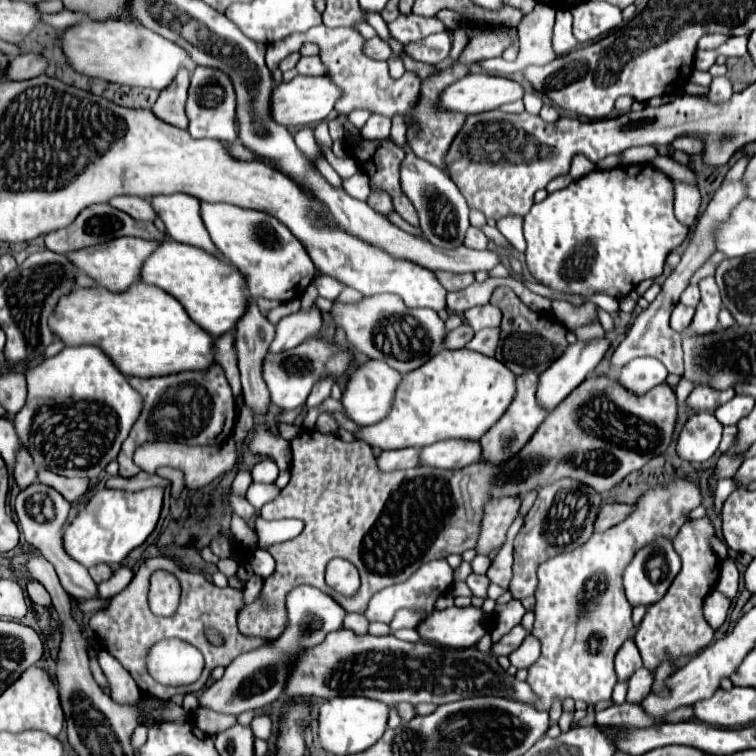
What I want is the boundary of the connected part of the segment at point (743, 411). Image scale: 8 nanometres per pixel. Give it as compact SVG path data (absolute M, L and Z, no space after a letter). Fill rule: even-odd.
M735 394L727 404L719 406L715 410L715 418L723 424L723 426L729 426L729 424L737 424L741 418L745 418L751 410L753 410L753 396L745 396L745 394Z

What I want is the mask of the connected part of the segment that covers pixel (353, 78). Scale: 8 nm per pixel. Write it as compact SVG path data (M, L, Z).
M321 24L321 26L315 26L307 32L303 32L303 34L291 34L291 38L285 38L283 42L273 42L267 46L269 70L275 70L277 64L285 56L299 50L305 42L315 42L319 48L323 48L321 60L329 68L327 76L335 78L335 82L339 82L339 86L343 86L343 98L339 100L339 106L335 106L337 114L349 114L353 110L369 110L371 114L381 114L391 120L399 114L407 128L419 130L419 124L413 118L411 110L419 102L420 78L413 72L407 71L400 79L391 78L387 62L375 62L361 54L361 46L365 40L355 28L327 28Z

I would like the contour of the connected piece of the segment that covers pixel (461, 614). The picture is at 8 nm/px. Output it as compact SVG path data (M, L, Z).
M445 608L435 610L417 626L423 640L439 642L443 646L471 648L489 632L489 618L483 608Z

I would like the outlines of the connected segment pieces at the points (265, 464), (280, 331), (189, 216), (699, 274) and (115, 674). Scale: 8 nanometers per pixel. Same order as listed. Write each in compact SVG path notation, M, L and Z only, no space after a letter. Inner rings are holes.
M261 460L259 464L255 464L255 468L251 470L251 476L253 476L253 482L273 482L279 474L279 468L273 460Z
M313 306L309 312L295 312L279 320L275 326L275 338L269 346L269 352L277 354L289 348L299 346L303 338L311 338L311 334L319 334L321 330L321 312Z
M157 194L151 196L149 202L157 216L163 220L167 234L173 240L211 250L211 254L219 256L219 252L215 252L215 248L211 246L211 238L199 214L201 200L187 194Z
M713 254L713 256L691 276L689 284L699 284L705 276L713 276L713 274L715 274L715 266L717 266L721 260L723 260L723 254Z
M99 652L99 664L111 684L111 698L115 702L127 704L127 702L135 702L141 696L131 674L127 674L127 670L123 670L123 666L109 652Z

